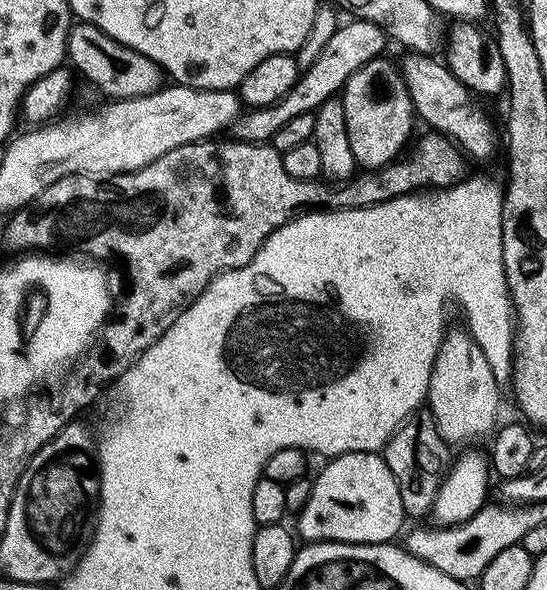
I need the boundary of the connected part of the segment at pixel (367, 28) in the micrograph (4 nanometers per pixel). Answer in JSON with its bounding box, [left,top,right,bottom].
[229,18,389,143]

